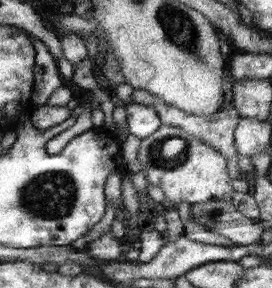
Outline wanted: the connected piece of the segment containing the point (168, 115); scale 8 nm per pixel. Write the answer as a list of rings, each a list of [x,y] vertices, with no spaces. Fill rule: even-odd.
[[[143,90],[133,92],[132,103],[140,103],[152,107],[159,114],[163,124],[184,129],[187,133],[198,136],[200,140],[203,140],[203,143],[209,144],[210,147],[217,148],[218,151],[226,157],[226,162],[229,164],[229,174],[232,178],[248,178],[237,164],[241,157],[238,155],[234,131],[237,129],[242,117],[241,113],[232,103],[223,106],[219,113],[213,114],[212,116],[198,116],[191,112],[186,112],[178,107],[173,107],[173,105],[168,104],[166,100],[159,99],[159,96]]]

